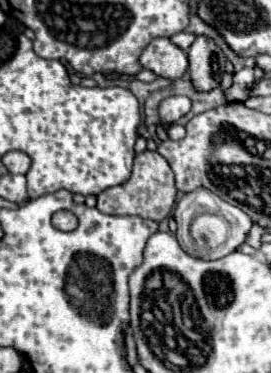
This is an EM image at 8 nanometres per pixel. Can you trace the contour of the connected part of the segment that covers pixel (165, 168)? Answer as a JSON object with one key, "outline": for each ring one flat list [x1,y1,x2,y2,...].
{"outline":[[147,149,135,155,133,173,125,183,121,183,119,187,105,189,101,195,97,195,97,209,107,215,139,215,153,221,163,221,175,207,175,197,177,197,177,189,171,167,159,155,159,151]]}

